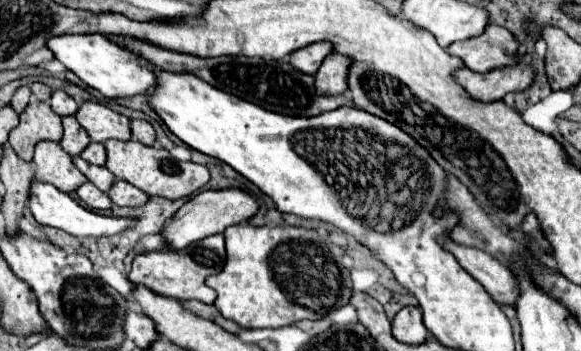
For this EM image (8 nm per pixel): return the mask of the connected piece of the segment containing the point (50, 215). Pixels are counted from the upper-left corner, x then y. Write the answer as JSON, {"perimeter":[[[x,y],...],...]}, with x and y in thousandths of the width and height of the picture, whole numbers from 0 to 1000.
{"perimeter":[[[57,513],[57,524],[53,524],[50,593],[71,644],[91,644],[91,650],[112,655],[126,672],[160,672],[160,678],[181,672],[184,678],[184,672],[208,667],[212,655],[225,650],[236,632],[236,621],[225,621],[225,615],[184,615],[184,610],[164,604],[157,593],[146,593],[122,553],[98,541],[91,524],[74,524],[64,513]]]}

